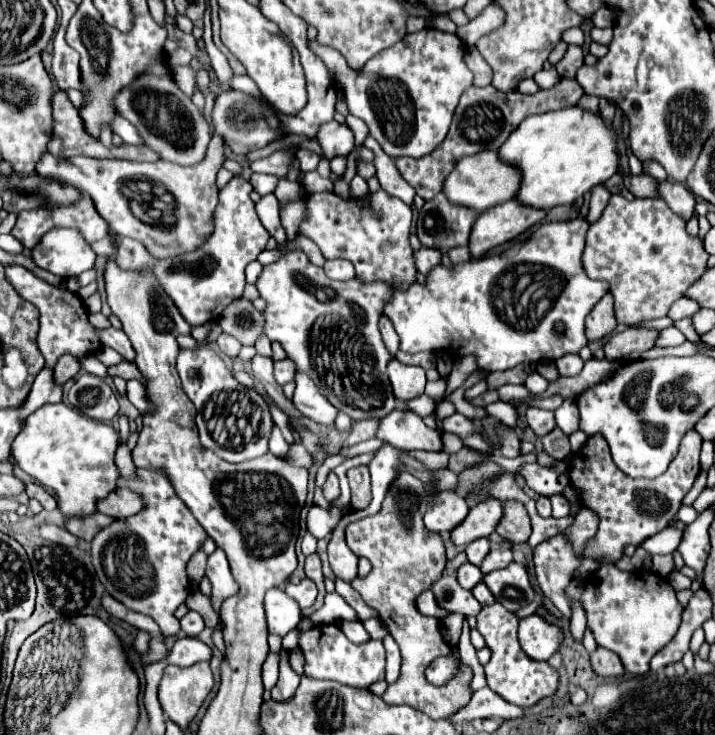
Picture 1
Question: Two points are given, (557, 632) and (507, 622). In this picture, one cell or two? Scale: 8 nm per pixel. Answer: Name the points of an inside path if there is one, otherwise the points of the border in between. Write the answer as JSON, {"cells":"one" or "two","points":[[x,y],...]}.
{"cells":"two","points":[[521,620],[518,627],[518,639],[524,653],[527,653],[528,657],[536,661],[548,661]]}

